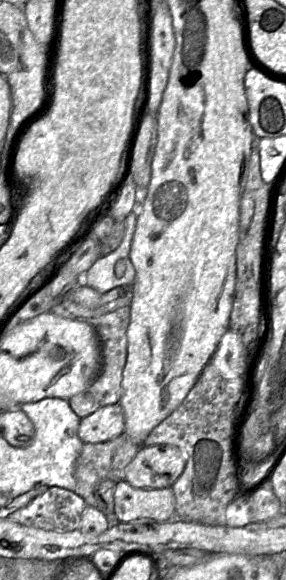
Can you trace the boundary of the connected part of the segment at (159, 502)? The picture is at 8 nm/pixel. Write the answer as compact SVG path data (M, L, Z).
M125 480L116 484L114 507L113 522L131 522L141 518L166 522L176 512L175 495L171 487L139 489Z

